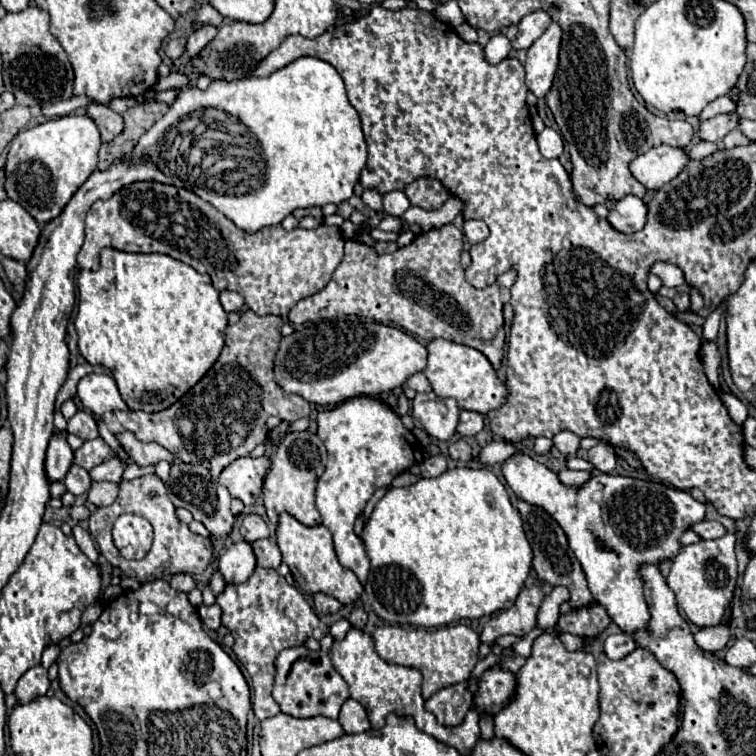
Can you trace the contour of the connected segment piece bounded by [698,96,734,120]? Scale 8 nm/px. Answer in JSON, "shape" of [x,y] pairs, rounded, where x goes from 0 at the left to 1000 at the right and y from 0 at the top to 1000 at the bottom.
{"shape":[[[952,127],[944,135],[939,135],[929,148],[926,148],[926,159],[937,159],[947,151],[960,151],[960,148],[971,148],[971,135],[963,127]]]}

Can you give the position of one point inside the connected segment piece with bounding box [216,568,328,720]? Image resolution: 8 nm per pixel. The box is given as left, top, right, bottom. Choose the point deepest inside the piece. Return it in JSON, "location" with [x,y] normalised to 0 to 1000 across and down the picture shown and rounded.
{"location":[351,812]}

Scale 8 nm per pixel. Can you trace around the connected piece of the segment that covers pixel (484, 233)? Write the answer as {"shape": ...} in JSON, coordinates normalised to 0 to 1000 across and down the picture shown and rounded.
{"shape":[[[619,291],[619,294],[614,294],[614,310],[622,323],[635,323],[635,320],[640,320],[640,315],[646,315],[648,304],[640,291]]]}

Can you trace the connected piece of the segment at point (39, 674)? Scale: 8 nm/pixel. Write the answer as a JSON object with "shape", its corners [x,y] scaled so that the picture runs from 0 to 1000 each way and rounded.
{"shape":[[[42,881],[40,886],[29,892],[19,915],[21,915],[24,929],[40,929],[48,921],[58,921],[63,910],[66,910],[63,889],[56,881]]]}

